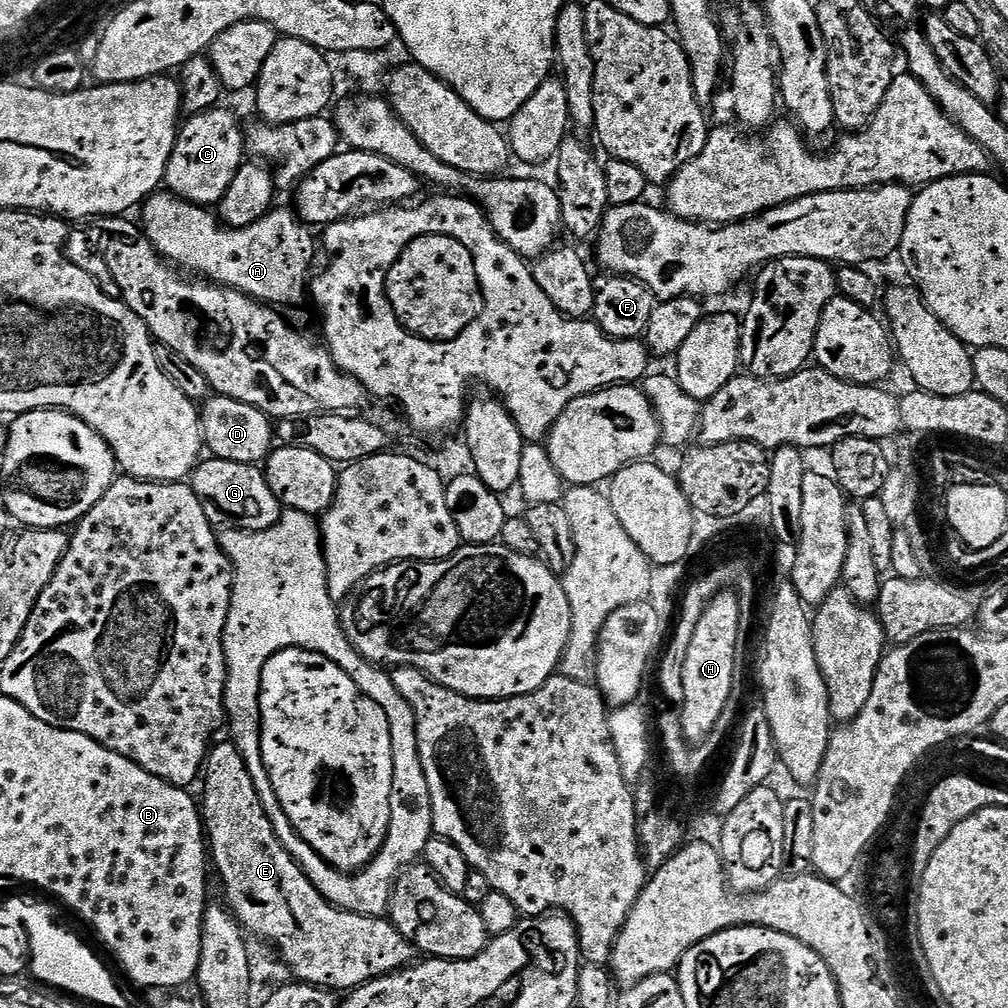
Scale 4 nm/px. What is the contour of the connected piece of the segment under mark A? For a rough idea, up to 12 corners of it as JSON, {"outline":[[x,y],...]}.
{"outline":[[167,190],[143,235],[173,265],[300,304],[318,240],[295,211],[229,228]]}

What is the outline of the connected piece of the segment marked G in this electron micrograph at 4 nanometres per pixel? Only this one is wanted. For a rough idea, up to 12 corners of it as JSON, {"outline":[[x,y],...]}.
{"outline":[[201,459],[190,477],[217,529],[270,530],[282,505],[265,469]]}

